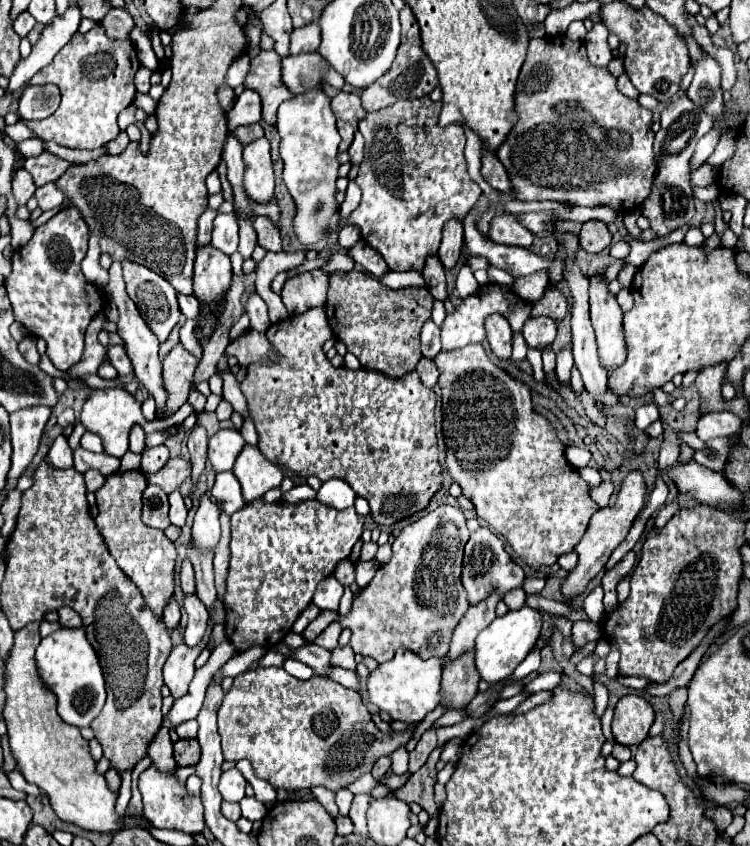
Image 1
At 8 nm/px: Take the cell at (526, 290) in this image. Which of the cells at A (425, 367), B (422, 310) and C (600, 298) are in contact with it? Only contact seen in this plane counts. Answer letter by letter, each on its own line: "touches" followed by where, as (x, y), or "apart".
A: apart
B: apart
C: apart

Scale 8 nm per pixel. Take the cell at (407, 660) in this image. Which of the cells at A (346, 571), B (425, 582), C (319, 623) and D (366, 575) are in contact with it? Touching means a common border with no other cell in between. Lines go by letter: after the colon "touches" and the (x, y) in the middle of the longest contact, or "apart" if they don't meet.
A: apart
B: touches (410, 651)
C: apart
D: apart

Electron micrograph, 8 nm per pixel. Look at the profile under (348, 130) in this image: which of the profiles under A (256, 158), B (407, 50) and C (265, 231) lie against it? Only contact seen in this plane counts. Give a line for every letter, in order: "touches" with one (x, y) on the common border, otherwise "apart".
A: apart
B: touches (362, 105)
C: apart

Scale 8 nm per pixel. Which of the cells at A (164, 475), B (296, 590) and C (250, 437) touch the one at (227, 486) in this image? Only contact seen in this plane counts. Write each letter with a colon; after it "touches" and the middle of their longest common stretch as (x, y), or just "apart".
A: apart
B: touches (238, 510)
C: apart

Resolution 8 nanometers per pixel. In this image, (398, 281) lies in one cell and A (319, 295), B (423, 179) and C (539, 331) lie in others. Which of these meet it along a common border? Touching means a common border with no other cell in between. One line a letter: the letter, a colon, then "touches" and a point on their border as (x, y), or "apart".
A: apart
B: touches (405, 270)
C: apart

